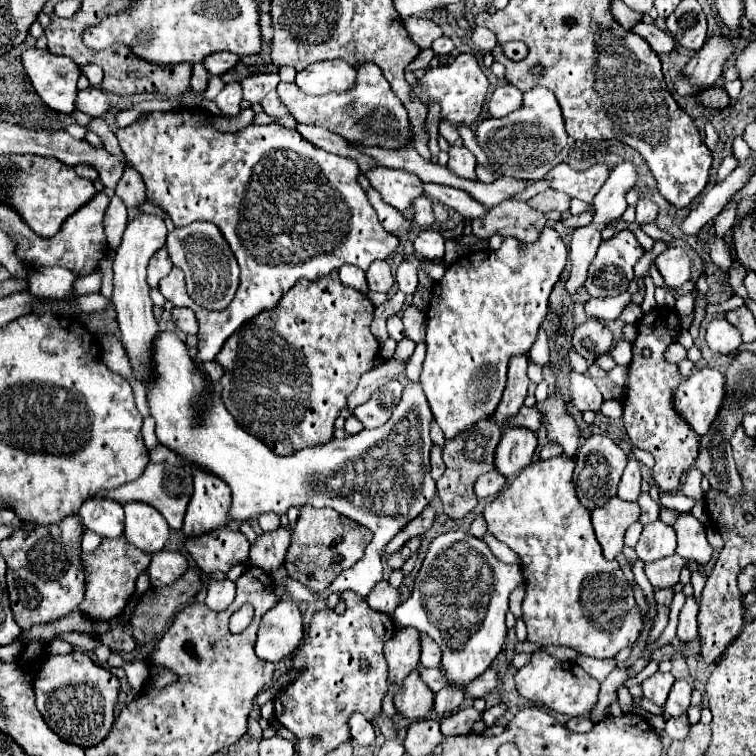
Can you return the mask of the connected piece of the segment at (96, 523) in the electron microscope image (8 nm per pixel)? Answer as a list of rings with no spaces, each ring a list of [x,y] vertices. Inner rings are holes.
[[[90,498],[80,508],[78,516],[84,526],[102,538],[118,538],[124,530],[124,510],[120,502],[110,498]]]

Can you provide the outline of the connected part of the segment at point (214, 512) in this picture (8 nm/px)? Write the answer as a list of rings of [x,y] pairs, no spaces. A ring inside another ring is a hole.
[[[188,464],[188,468],[194,474],[194,494],[182,526],[184,536],[194,538],[232,524],[230,488],[226,488],[226,484],[218,476],[208,474],[200,466]]]

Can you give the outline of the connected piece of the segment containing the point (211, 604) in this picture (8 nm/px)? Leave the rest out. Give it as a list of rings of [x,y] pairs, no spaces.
[[[228,578],[224,580],[212,580],[208,586],[208,596],[206,596],[206,606],[214,612],[226,610],[236,596],[236,584]]]

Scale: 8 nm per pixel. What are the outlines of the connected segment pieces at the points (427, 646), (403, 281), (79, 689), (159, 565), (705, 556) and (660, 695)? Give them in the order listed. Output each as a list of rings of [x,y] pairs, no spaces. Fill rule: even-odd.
[[[422,634],[422,656],[420,656],[420,664],[422,666],[434,666],[434,668],[438,668],[440,660],[442,660],[442,650],[436,646],[436,642],[428,634]]]
[[[402,262],[400,268],[396,270],[396,282],[398,282],[398,288],[406,294],[414,294],[416,292],[416,286],[418,286],[418,270],[414,264],[410,262]]]
[[[74,650],[70,654],[48,656],[36,674],[34,690],[42,718],[66,742],[94,746],[108,736],[114,722],[120,680],[106,668],[94,664],[86,654]]]
[[[160,550],[158,554],[152,554],[150,562],[150,582],[152,586],[170,586],[188,570],[190,562],[182,552],[168,552]]]
[[[680,514],[674,522],[674,530],[678,534],[676,552],[696,564],[708,564],[712,558],[712,546],[706,540],[706,528],[692,514]]]
[[[656,672],[652,678],[648,678],[648,680],[642,682],[642,692],[644,692],[644,696],[646,696],[648,700],[652,700],[656,706],[664,706],[672,684],[674,684],[674,676],[672,676],[672,674]]]

